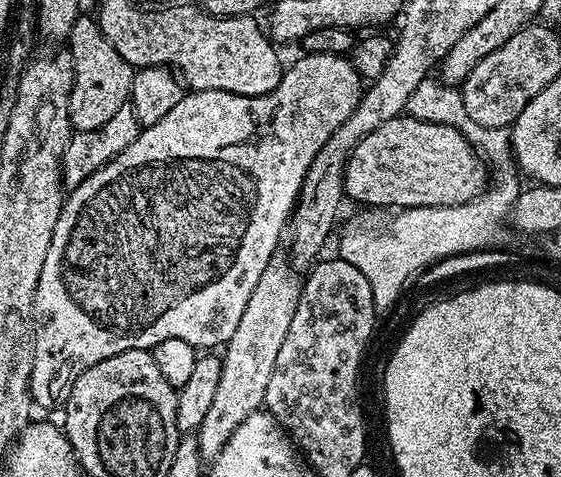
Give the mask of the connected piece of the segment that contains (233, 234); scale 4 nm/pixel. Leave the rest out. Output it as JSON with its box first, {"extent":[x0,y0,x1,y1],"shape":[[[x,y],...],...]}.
{"extent":[31,54,365,408],"shape":[[[304,54],[302,58],[297,60],[292,67],[290,64],[284,70],[283,80],[277,85],[277,89],[273,89],[268,95],[234,95],[224,91],[191,91],[184,94],[183,99],[177,101],[177,105],[173,105],[173,109],[169,109],[169,113],[165,117],[161,117],[161,121],[157,121],[157,125],[143,127],[137,141],[133,141],[133,145],[129,145],[129,149],[125,149],[117,157],[113,157],[113,161],[109,161],[101,169],[97,169],[97,173],[93,173],[85,181],[81,181],[81,185],[70,188],[69,194],[64,198],[61,213],[57,217],[57,225],[53,229],[53,237],[49,241],[49,253],[45,253],[45,265],[41,265],[41,277],[37,281],[34,309],[35,322],[33,324],[35,360],[33,361],[33,371],[31,373],[31,397],[36,408],[62,408],[71,395],[71,386],[75,384],[77,377],[81,373],[85,373],[85,369],[89,369],[117,353],[125,353],[129,349],[151,351],[159,342],[163,342],[167,338],[180,338],[181,341],[188,342],[189,345],[196,349],[219,349],[226,345],[229,337],[233,337],[237,325],[241,325],[241,313],[245,313],[245,305],[249,305],[249,297],[253,297],[253,289],[257,289],[257,281],[261,281],[261,273],[265,273],[265,265],[269,265],[269,261],[280,250],[279,238],[282,235],[284,238],[285,228],[288,226],[291,212],[294,211],[295,203],[299,200],[299,190],[305,181],[305,173],[309,169],[309,165],[313,165],[313,157],[317,157],[317,153],[321,153],[325,141],[329,141],[329,137],[333,137],[333,133],[337,133],[337,129],[341,125],[345,125],[345,121],[349,121],[349,117],[357,109],[359,100],[365,90],[364,84],[361,82],[359,74],[356,73],[355,66],[351,64],[350,58],[341,55],[308,54]]]}

